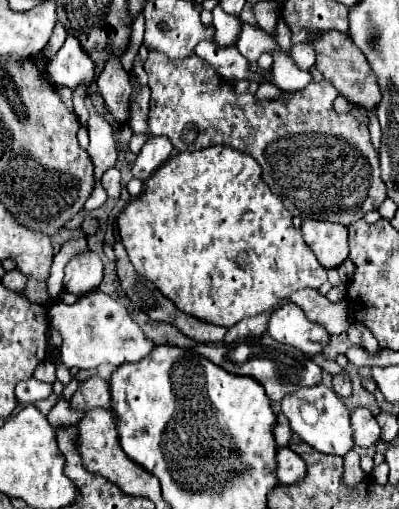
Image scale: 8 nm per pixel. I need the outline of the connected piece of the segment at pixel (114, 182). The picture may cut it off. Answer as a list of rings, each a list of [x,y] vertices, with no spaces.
[[[110,168],[102,176],[102,186],[104,186],[108,198],[118,198],[120,196],[120,172],[116,168]]]

